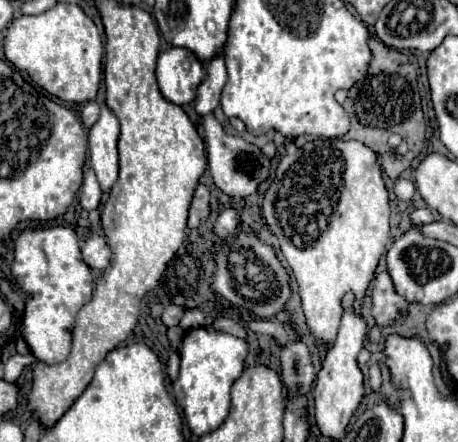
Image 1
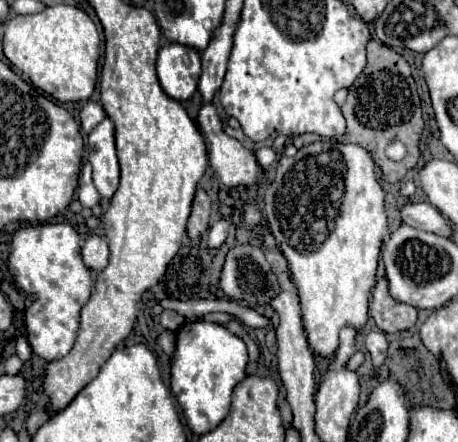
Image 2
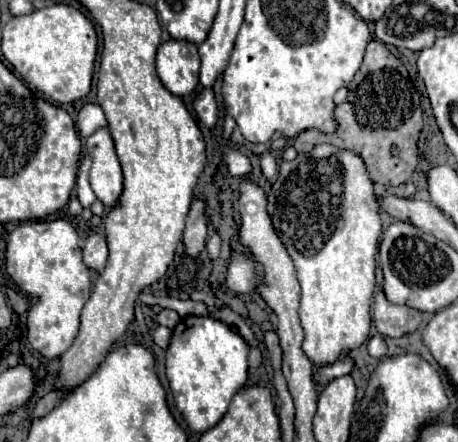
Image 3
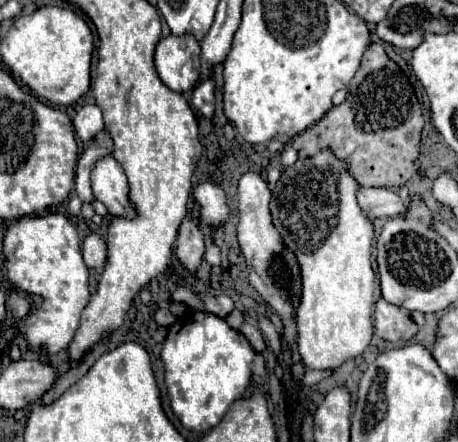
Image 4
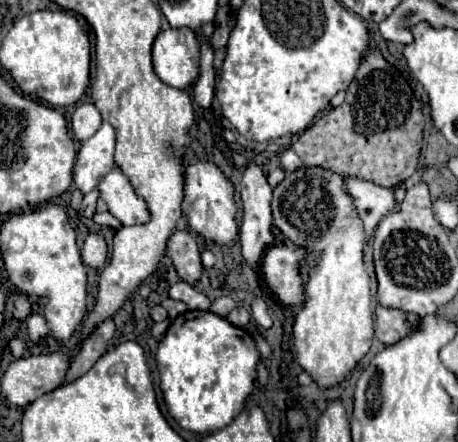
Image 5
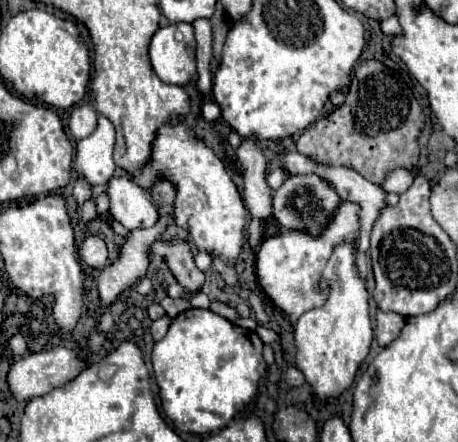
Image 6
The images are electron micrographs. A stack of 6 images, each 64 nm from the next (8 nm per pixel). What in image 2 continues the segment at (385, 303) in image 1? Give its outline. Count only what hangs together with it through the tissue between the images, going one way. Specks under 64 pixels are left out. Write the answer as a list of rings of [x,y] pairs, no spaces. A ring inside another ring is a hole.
[[[378,278],[374,292],[372,292],[372,304],[370,304],[370,316],[376,320],[376,326],[384,332],[402,332],[416,322],[416,308],[396,302],[388,292],[388,280]]]

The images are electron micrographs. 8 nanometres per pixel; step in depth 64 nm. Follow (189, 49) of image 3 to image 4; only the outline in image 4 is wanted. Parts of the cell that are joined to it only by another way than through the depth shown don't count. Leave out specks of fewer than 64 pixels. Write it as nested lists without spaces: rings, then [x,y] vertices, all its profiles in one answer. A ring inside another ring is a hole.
[[[166,36],[156,46],[156,72],[174,92],[190,92],[200,80],[200,44],[194,36]]]

